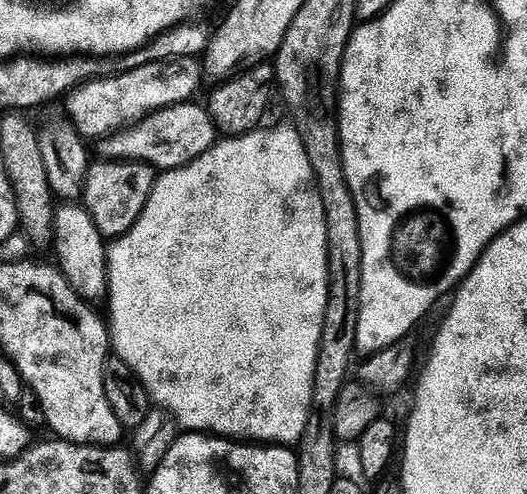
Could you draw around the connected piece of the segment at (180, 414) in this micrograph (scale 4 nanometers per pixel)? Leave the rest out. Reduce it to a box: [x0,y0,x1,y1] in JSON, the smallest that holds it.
[107,123,329,447]

